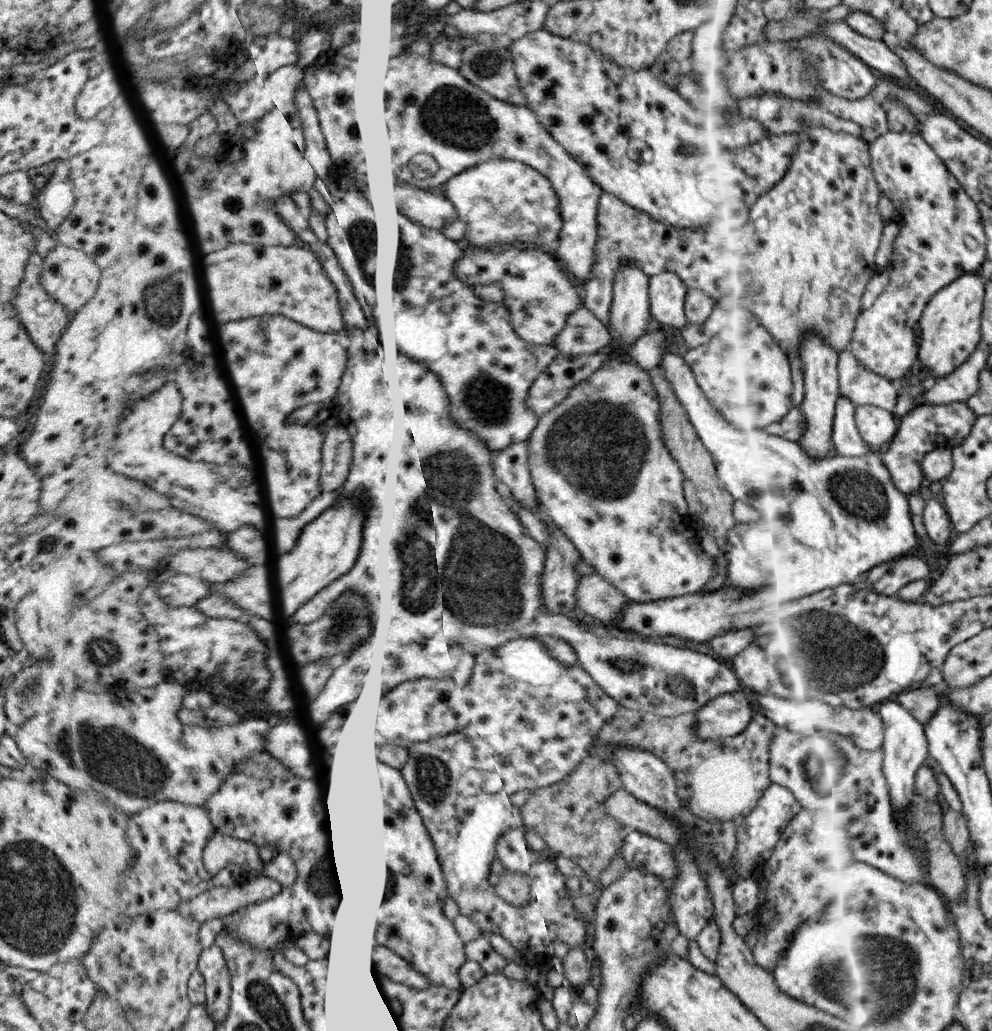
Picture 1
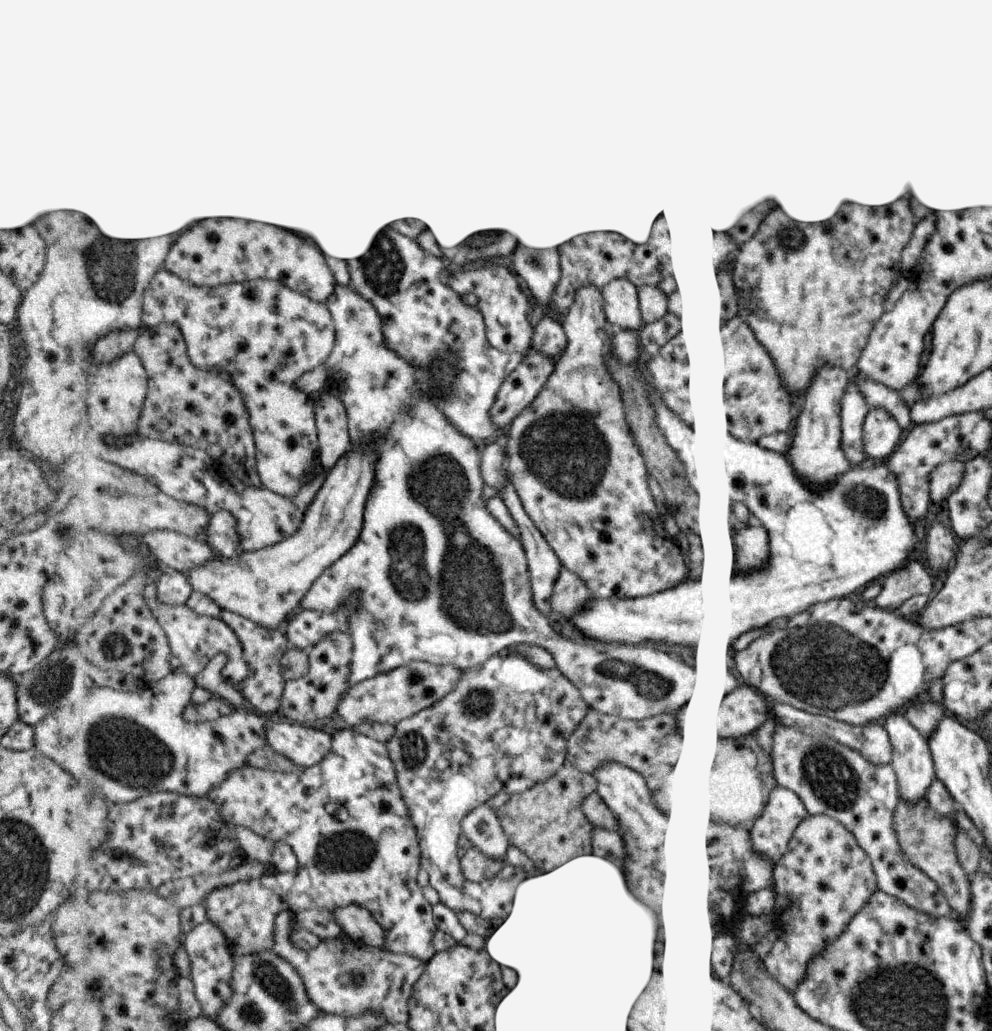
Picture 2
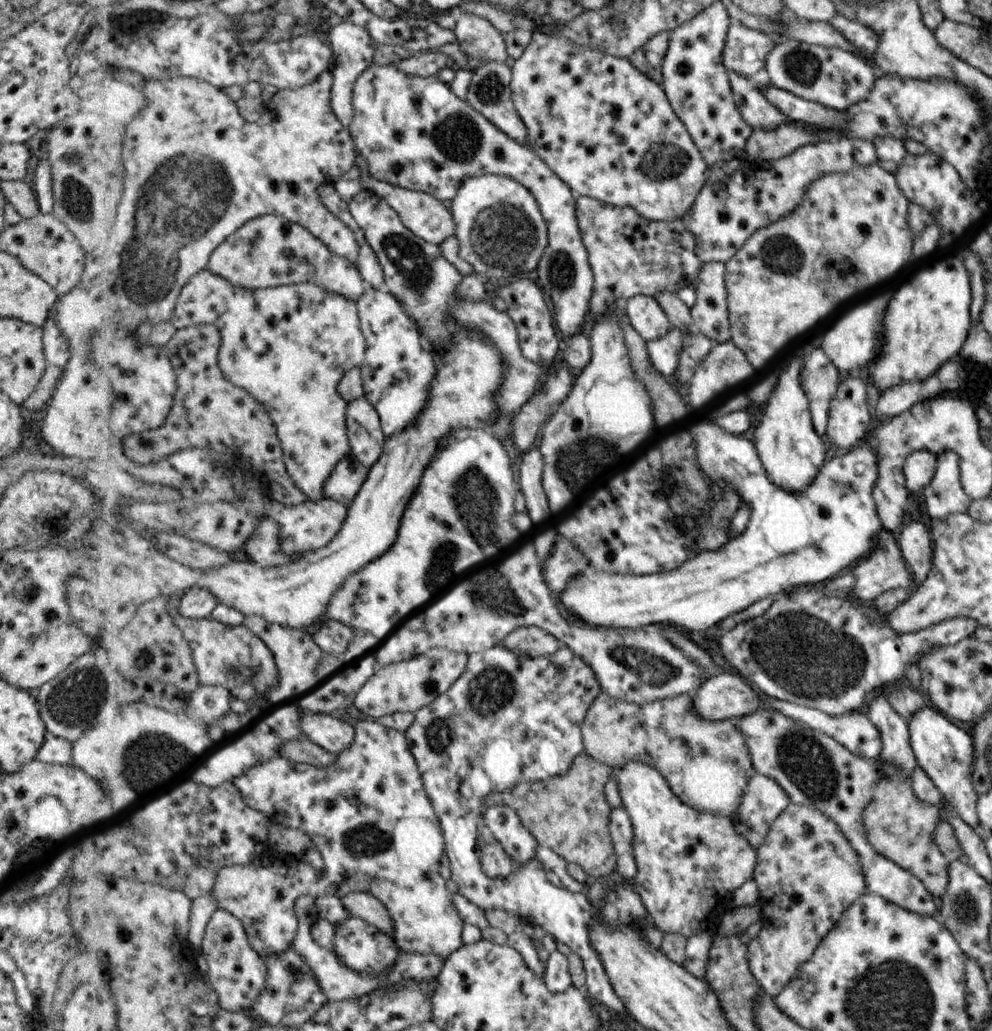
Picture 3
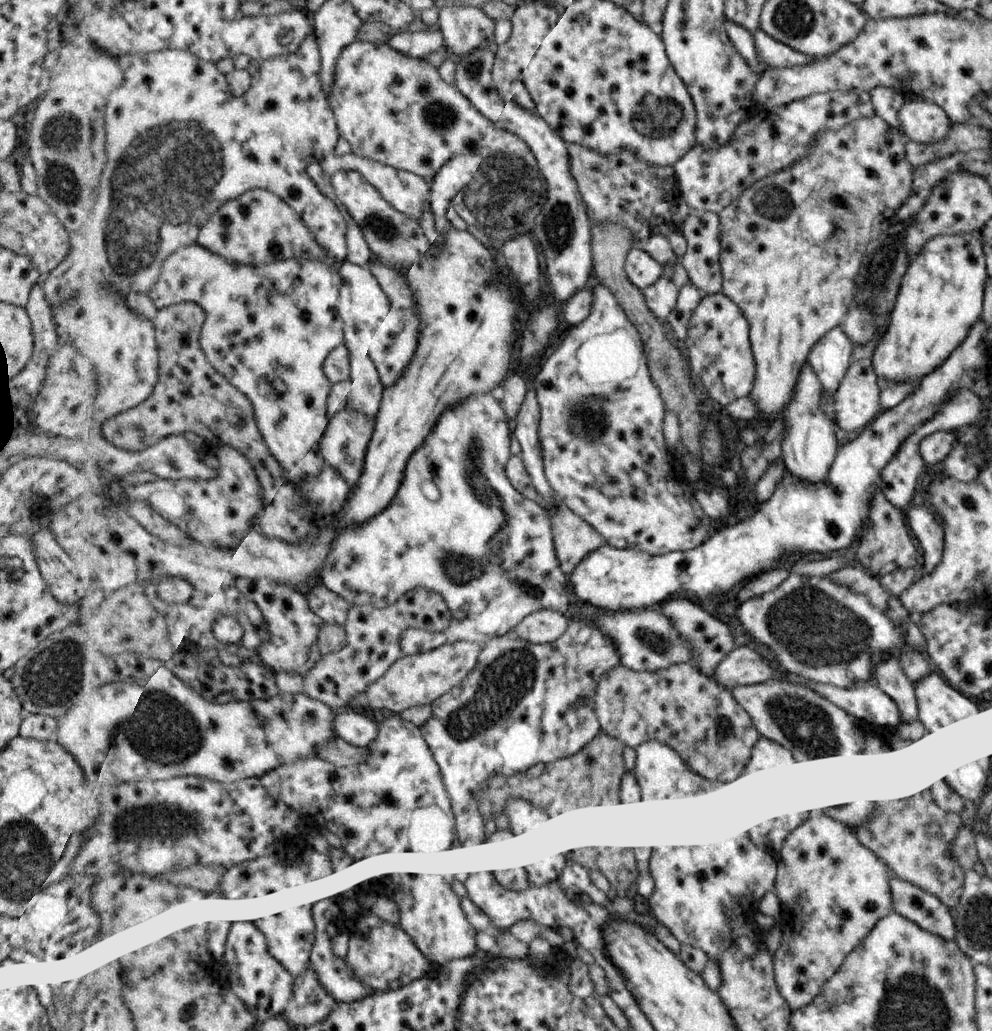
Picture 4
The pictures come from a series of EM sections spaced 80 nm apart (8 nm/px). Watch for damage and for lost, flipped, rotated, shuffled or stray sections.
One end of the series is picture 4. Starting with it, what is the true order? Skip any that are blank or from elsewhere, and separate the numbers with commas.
4, 3, 2, 1

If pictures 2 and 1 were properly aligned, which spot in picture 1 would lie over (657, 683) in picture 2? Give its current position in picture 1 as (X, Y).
(686, 680)

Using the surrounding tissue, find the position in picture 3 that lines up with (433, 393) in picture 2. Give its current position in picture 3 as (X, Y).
(461, 405)

